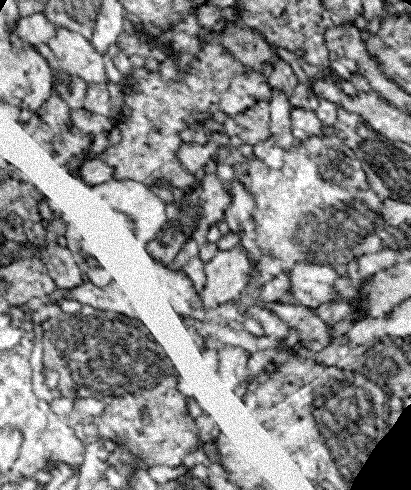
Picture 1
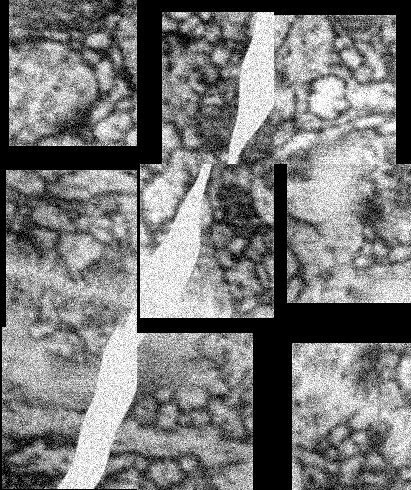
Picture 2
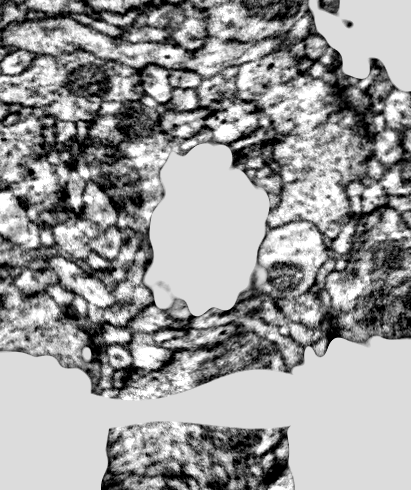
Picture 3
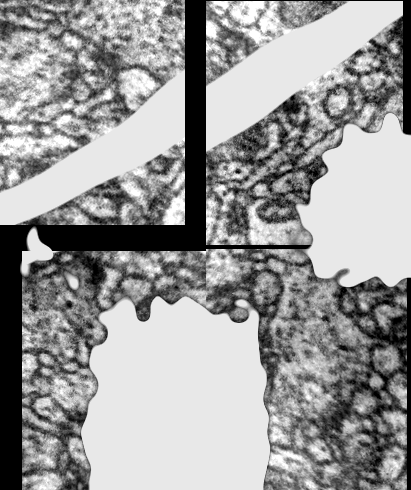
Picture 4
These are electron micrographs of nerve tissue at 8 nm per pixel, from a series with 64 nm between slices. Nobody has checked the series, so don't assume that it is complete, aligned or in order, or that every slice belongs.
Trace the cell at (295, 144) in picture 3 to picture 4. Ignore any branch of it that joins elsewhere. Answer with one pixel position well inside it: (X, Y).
(319, 348)

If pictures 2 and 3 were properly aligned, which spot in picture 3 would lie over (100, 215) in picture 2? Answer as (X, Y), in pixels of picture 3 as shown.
(111, 260)

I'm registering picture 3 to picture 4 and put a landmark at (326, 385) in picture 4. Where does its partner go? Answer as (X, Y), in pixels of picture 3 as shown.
(326, 109)

